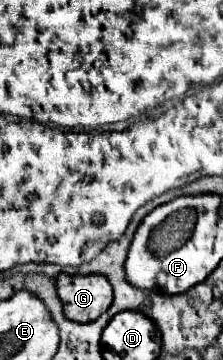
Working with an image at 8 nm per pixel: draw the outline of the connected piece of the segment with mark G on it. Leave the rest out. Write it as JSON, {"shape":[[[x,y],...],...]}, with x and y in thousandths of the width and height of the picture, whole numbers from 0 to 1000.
{"shape":[[[291,764],[247,781],[283,869],[309,892],[399,897],[471,869],[507,842],[507,803],[453,764]]]}

